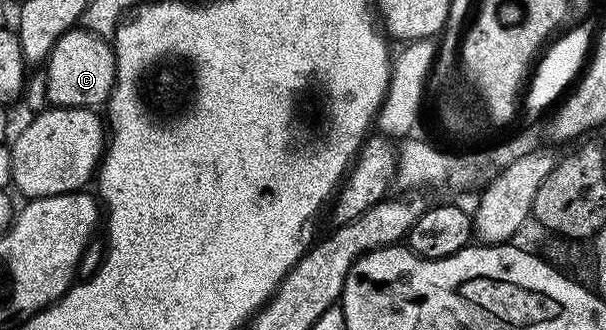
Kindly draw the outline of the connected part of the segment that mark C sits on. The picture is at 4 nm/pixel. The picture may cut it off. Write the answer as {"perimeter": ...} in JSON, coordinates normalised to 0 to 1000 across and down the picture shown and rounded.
{"perimeter":[[[119,88],[92,124],[76,182],[78,312],[94,324],[163,330],[190,273],[190,145],[172,109],[142,88]]]}

